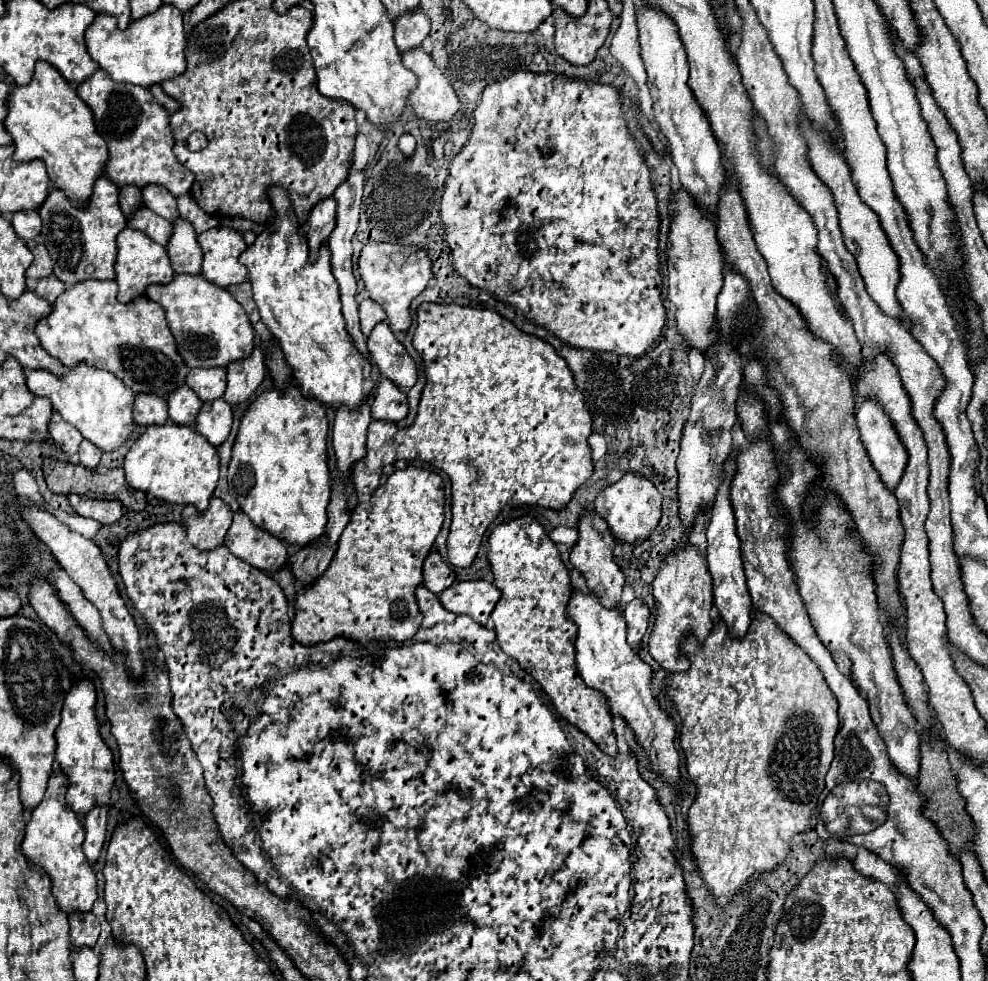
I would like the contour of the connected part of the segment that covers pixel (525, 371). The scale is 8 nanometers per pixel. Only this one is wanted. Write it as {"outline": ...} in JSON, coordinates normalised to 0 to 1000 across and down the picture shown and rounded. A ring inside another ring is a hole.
{"outline":[[[430,308],[422,316],[422,336],[418,343],[418,353],[426,361],[426,365],[430,369],[430,379],[432,379],[432,391],[428,396],[422,426],[420,426],[418,434],[414,434],[414,436],[402,436],[398,430],[386,430],[386,428],[380,430],[378,428],[373,432],[373,442],[371,442],[371,465],[357,475],[355,489],[357,489],[363,504],[378,504],[384,495],[388,475],[398,473],[402,469],[428,469],[428,471],[434,471],[434,473],[442,475],[444,479],[448,479],[454,485],[456,495],[459,495],[459,512],[456,512],[459,530],[456,530],[456,538],[454,538],[454,546],[452,546],[454,573],[459,577],[473,579],[479,575],[479,571],[485,563],[485,557],[487,557],[487,550],[489,550],[493,536],[503,528],[505,520],[511,514],[535,514],[535,516],[550,516],[550,518],[558,518],[558,520],[568,520],[580,508],[580,502],[598,487],[600,467],[598,467],[596,444],[600,440],[600,426],[598,426],[598,420],[592,416],[588,400],[584,402],[584,393],[582,393],[580,381],[576,379],[574,369],[568,363],[564,363],[562,355],[544,343],[535,343],[535,340],[527,338],[521,330],[517,330],[515,326],[505,322],[501,316],[469,314],[463,310],[432,310]]]}

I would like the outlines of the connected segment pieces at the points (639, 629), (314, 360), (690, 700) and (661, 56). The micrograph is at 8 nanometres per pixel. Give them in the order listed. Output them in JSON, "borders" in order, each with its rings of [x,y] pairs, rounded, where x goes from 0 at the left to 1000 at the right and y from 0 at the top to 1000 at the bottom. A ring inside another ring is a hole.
{"borders":[[[[643,610],[641,614],[637,614],[633,618],[631,628],[635,632],[635,654],[637,654],[637,659],[645,659],[649,654],[649,650],[657,638],[657,626],[659,626],[657,618],[647,610]]],[[[276,190],[272,192],[272,204],[276,204],[280,222],[266,239],[260,241],[258,249],[242,261],[244,269],[252,275],[256,304],[264,326],[284,349],[288,367],[297,375],[297,385],[309,406],[335,416],[351,414],[353,418],[361,418],[378,404],[382,389],[378,387],[378,371],[361,359],[353,338],[349,336],[343,292],[335,277],[335,257],[331,251],[325,253],[331,249],[333,236],[337,236],[341,222],[339,204],[329,202],[315,214],[311,245],[303,239],[303,230],[295,226],[295,208],[288,196]]],[[[764,624],[760,630],[758,644],[754,650],[740,650],[736,644],[736,638],[732,632],[726,632],[722,642],[716,646],[712,654],[707,654],[701,646],[691,648],[689,652],[689,667],[697,673],[697,683],[693,685],[681,685],[673,691],[671,707],[679,716],[683,716],[683,722],[687,730],[691,732],[689,744],[687,744],[687,758],[695,773],[695,787],[699,789],[699,795],[705,801],[705,813],[697,826],[697,848],[701,852],[699,866],[705,875],[707,889],[718,905],[718,909],[728,915],[736,913],[742,915],[750,905],[754,905],[756,897],[762,891],[778,889],[786,881],[790,881],[799,873],[799,858],[805,848],[811,848],[819,842],[819,834],[823,832],[823,826],[827,822],[827,813],[835,803],[835,789],[839,785],[839,779],[843,775],[843,752],[849,742],[849,730],[847,730],[847,714],[843,714],[843,707],[839,705],[839,699],[835,697],[835,691],[831,689],[829,681],[823,677],[823,673],[795,646],[788,642],[788,638],[782,634],[780,628],[774,628],[774,624]]],[[[653,4],[645,6],[645,27],[649,59],[655,71],[655,88],[661,100],[661,114],[675,141],[679,161],[687,173],[689,188],[703,200],[703,204],[724,218],[728,206],[728,194],[734,188],[734,169],[730,163],[730,151],[720,135],[714,114],[705,106],[695,82],[697,67],[693,61],[693,49],[689,49],[689,39],[685,37],[685,27],[671,12],[661,12]]]]}

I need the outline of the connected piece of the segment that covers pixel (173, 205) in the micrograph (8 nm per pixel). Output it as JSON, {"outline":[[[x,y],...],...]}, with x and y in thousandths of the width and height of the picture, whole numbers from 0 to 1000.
{"outline":[[[147,190],[145,194],[145,208],[159,216],[159,220],[167,222],[167,224],[179,224],[181,222],[181,214],[179,214],[179,204],[173,200],[173,196],[167,190]]]}

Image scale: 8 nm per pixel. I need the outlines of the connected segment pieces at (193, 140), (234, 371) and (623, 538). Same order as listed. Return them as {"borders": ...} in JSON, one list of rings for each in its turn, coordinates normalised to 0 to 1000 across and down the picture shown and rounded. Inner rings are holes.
{"borders":[[[[195,135],[195,137],[189,141],[189,151],[195,153],[195,155],[199,155],[199,153],[203,153],[203,151],[207,151],[207,149],[210,149],[210,141],[207,141],[203,135]]],[[[262,355],[256,357],[256,361],[244,369],[232,371],[230,375],[230,400],[228,410],[234,414],[240,414],[244,410],[252,410],[258,402],[258,398],[264,393],[268,385],[268,369],[266,359]]],[[[635,481],[627,491],[612,497],[604,506],[600,516],[602,516],[602,522],[608,528],[612,528],[612,532],[616,534],[620,548],[627,552],[633,552],[633,555],[655,550],[659,546],[659,542],[665,538],[667,528],[669,528],[669,504],[657,489],[653,489],[651,485],[641,483],[641,481]]]]}

